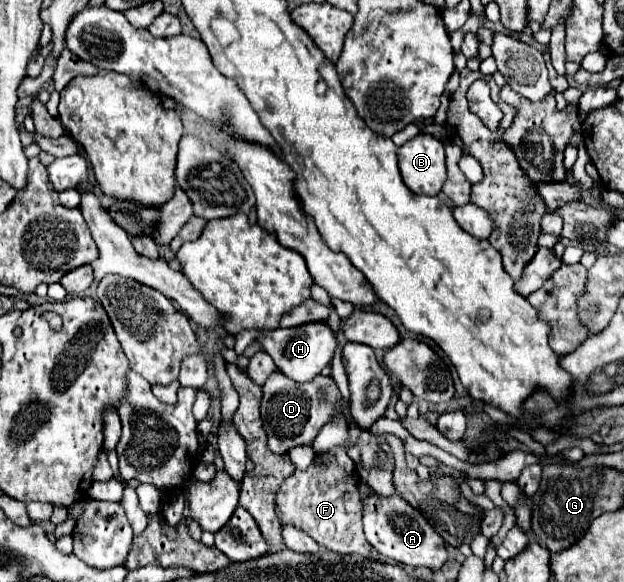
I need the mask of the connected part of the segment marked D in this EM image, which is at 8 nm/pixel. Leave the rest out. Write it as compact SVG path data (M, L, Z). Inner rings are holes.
M274 372L264 384L262 398L262 422L268 436L268 448L274 454L286 454L294 446L310 446L318 436L320 428L332 418L338 400L342 398L338 384L332 376L318 374L310 382L292 382L288 376ZM324 388L328 392L326 402L318 402L318 390Z

